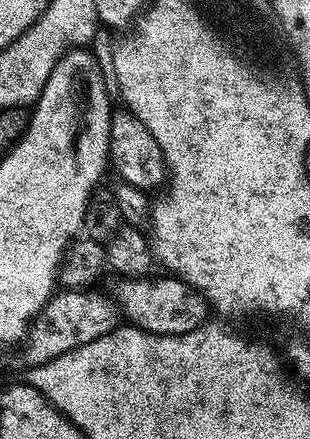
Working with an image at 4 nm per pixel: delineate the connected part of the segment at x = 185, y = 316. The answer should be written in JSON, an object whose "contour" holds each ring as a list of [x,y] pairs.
{"contour":[[[143,276],[126,281],[126,286],[119,293],[124,317],[132,325],[152,334],[186,334],[189,330],[206,325],[205,317],[211,311],[211,306],[194,286],[189,286],[176,276],[153,277]]]}

